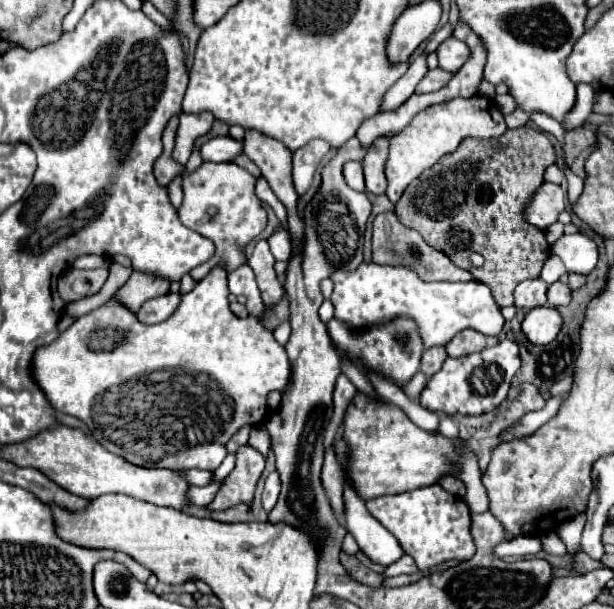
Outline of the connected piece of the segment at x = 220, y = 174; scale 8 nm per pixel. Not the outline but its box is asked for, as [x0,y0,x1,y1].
[178,162,268,280]

